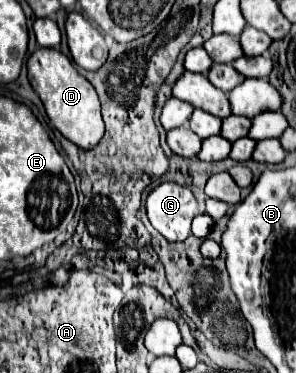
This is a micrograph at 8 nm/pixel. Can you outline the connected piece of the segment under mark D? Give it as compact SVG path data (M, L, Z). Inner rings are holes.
M38 47L28 63L28 81L32 89L38 93L38 97L44 103L46 115L50 117L52 125L72 143L76 143L82 149L92 149L104 135L104 121L100 117L100 101L90 85L88 79L84 79L72 65L72 61L50 47Z

